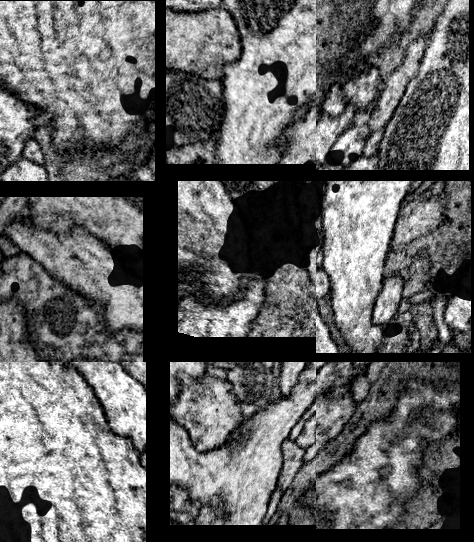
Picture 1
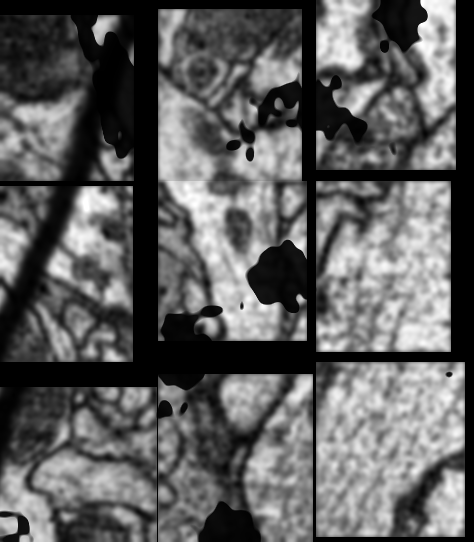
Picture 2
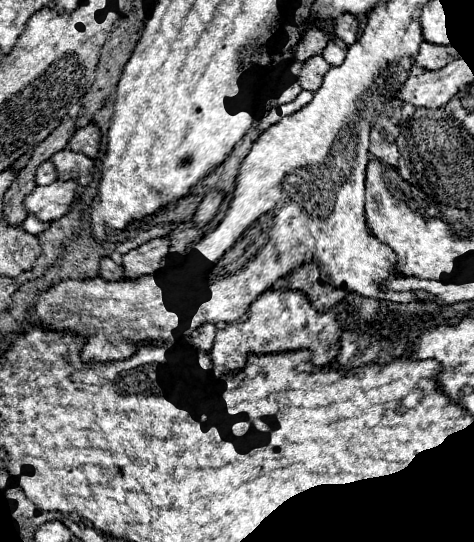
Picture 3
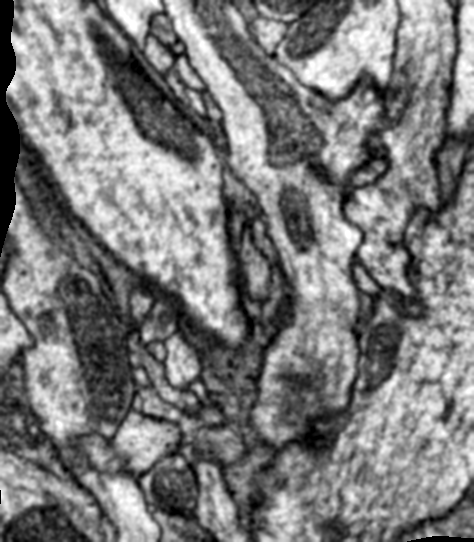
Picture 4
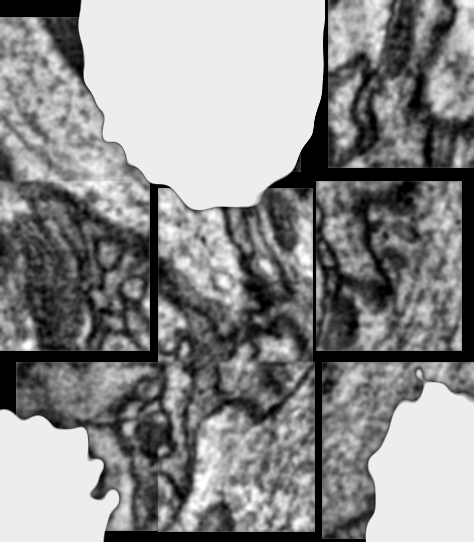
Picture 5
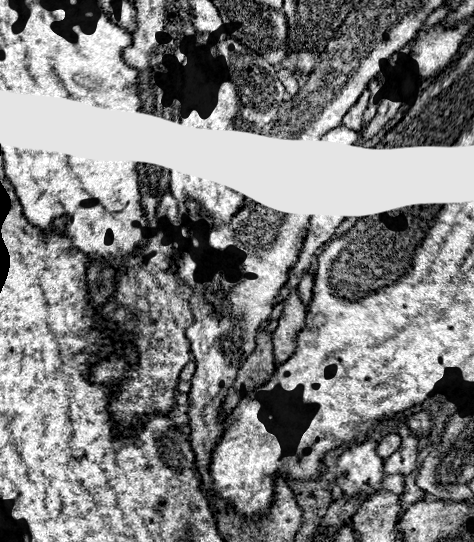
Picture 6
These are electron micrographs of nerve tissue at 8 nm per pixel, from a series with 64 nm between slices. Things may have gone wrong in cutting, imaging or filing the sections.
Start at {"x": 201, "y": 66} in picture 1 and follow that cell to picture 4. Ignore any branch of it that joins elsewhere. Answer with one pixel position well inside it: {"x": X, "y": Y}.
{"x": 140, "y": 441}

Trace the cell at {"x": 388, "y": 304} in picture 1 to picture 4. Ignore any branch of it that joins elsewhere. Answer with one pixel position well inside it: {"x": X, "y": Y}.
{"x": 257, "y": 272}

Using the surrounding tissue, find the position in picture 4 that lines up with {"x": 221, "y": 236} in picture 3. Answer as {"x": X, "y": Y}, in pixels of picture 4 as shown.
{"x": 269, "y": 210}

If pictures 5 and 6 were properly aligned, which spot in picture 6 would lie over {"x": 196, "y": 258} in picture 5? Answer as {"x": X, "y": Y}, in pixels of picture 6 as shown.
{"x": 341, "y": 391}

